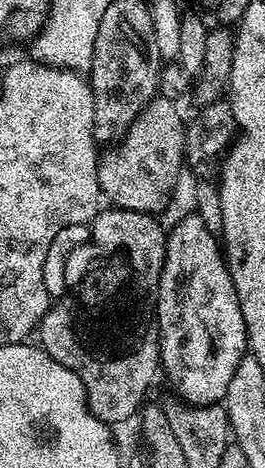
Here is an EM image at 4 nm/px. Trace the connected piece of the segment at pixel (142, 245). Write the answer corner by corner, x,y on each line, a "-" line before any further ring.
113,206
107,209
107,212
106,209
99,211
89,225
90,240
71,250
66,269
62,272
66,293
59,304
58,301
51,303
46,317
36,329
36,336
42,339
40,347
43,352
80,378
91,414
107,426
115,426
139,415
144,404
142,399
154,375
160,372
156,305
168,232
165,227
162,229
157,215

